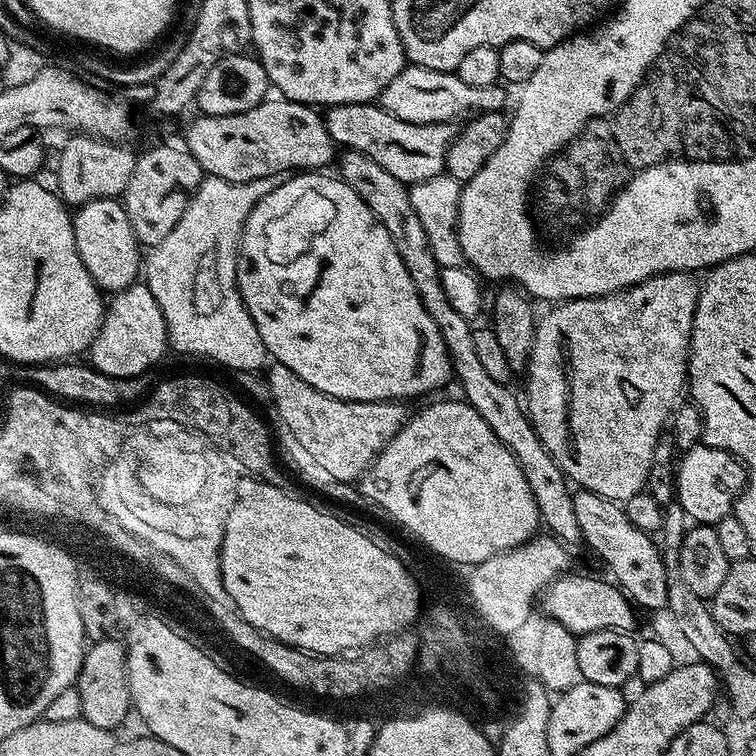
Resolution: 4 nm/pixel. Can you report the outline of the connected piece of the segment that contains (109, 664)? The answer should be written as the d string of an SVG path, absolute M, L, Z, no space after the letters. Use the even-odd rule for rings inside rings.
M116 638L97 640L87 645L84 661L74 687L82 698L82 719L90 726L112 732L133 711L132 695L128 689L128 654L123 643Z

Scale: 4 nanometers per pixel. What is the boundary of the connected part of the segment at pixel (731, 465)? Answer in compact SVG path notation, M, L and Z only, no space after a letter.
M698 443L693 448L687 449L679 457L676 468L676 495L680 500L680 508L696 524L715 526L722 518L726 518L733 511L734 505L746 483L746 469L743 464L737 462L732 453L721 448L712 448L709 444Z

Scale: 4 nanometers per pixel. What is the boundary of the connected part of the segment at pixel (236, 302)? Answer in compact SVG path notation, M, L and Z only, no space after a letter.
M205 175L200 188L186 206L178 226L174 226L174 230L166 234L164 241L149 251L152 252L149 256L147 253L142 272L145 277L148 275L146 283L150 294L158 298L162 318L166 318L168 341L173 349L177 348L188 356L209 356L236 372L259 373L269 363L268 347L258 334L258 326L254 326L250 314L244 309L244 303L240 301L240 291L236 288L236 232L240 232L240 219L244 212L248 212L248 208L252 208L252 200L256 200L256 196L266 198L270 190L282 186L284 181L285 177L279 175L235 184L217 176Z

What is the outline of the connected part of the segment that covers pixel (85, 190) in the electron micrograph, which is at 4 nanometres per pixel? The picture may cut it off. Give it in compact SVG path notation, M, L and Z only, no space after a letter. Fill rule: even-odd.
M72 134L67 139L56 164L54 188L60 199L69 206L79 206L91 200L123 197L134 174L137 153L124 148L128 146L123 143L100 140L96 136Z

